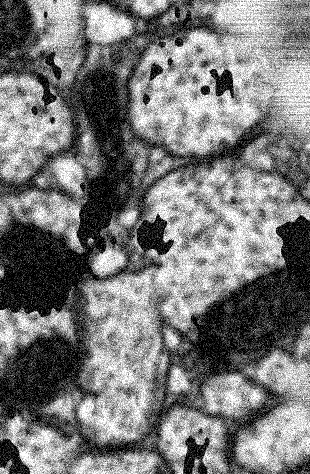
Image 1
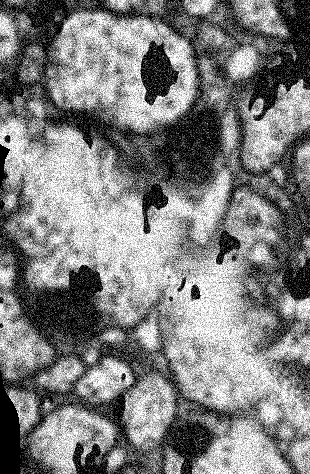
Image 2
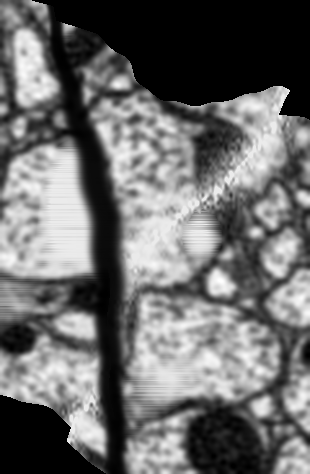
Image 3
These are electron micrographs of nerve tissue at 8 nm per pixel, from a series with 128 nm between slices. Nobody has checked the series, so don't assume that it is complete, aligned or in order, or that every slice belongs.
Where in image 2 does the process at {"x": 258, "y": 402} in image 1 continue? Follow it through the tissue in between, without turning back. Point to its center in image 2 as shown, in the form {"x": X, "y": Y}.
{"x": 105, "y": 380}

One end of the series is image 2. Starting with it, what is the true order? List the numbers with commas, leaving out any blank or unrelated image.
2, 3, 1

